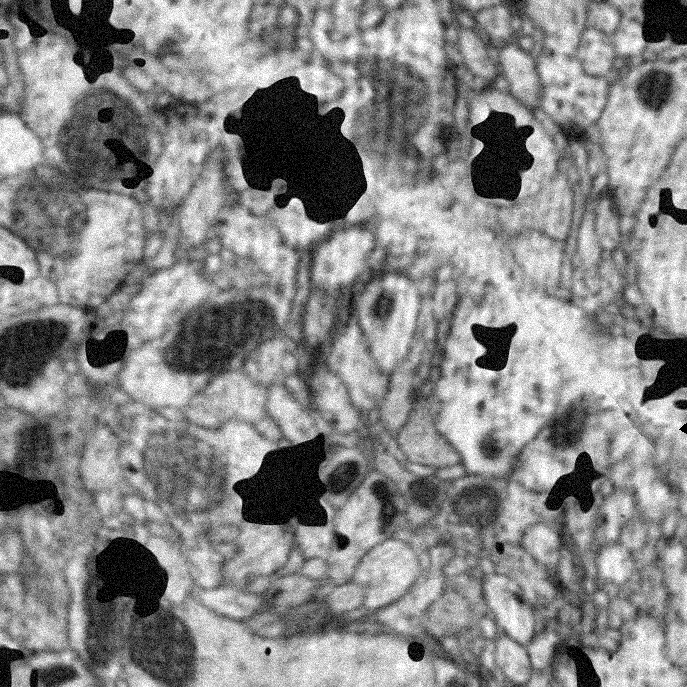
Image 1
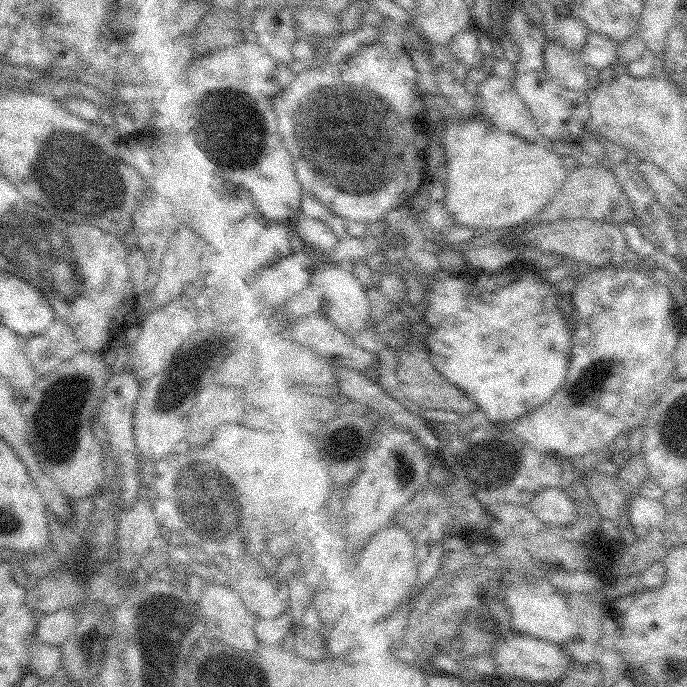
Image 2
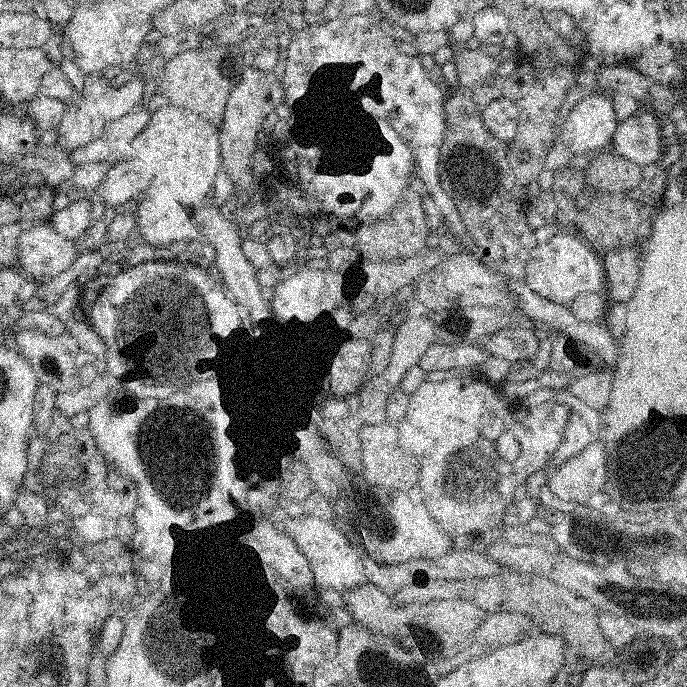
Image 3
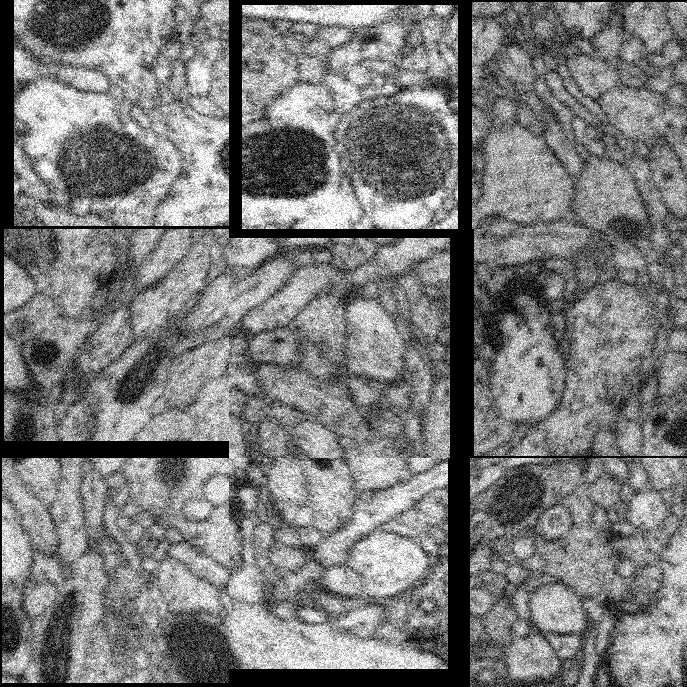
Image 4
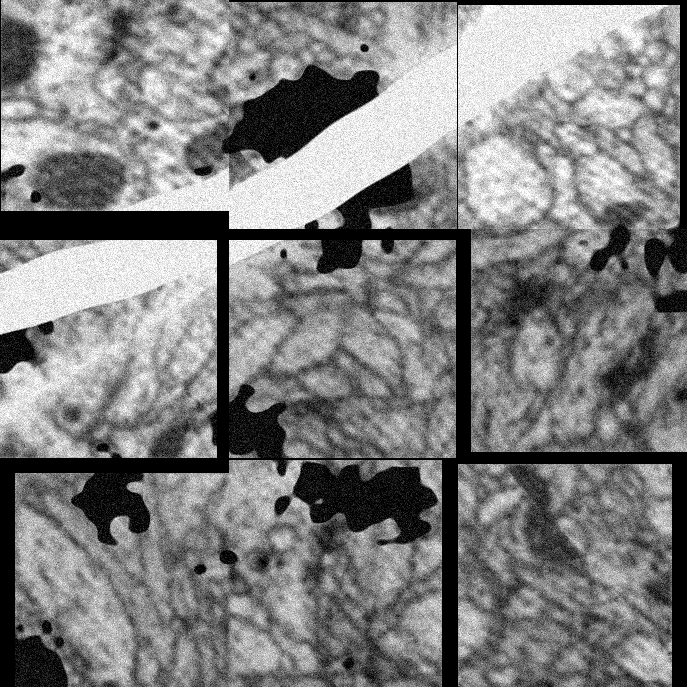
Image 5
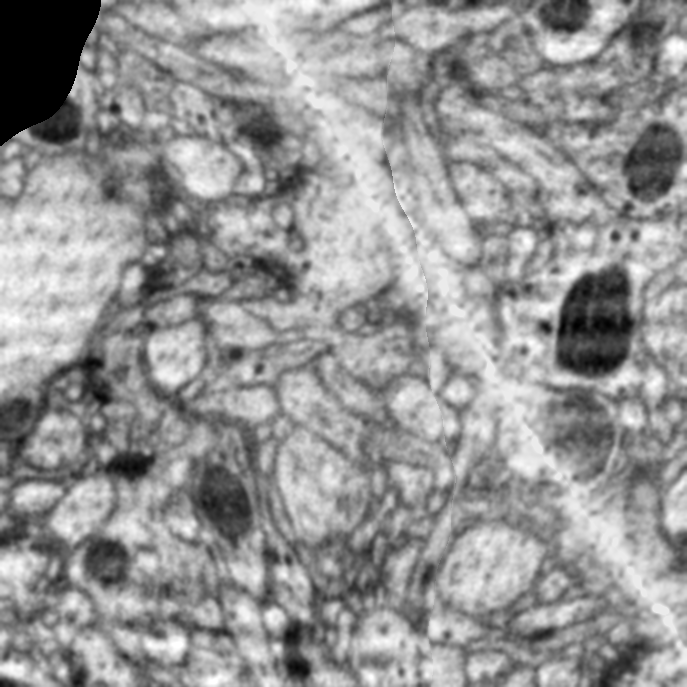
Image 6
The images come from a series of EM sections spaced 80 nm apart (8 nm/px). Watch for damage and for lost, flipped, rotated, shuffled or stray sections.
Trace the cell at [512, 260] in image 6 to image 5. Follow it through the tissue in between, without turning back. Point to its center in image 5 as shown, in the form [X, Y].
[255, 284]

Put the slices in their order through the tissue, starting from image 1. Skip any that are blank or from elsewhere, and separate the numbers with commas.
1, 2, 3, 4, 5, 6

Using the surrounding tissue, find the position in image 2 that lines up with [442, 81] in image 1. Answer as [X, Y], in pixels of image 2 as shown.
[412, 114]

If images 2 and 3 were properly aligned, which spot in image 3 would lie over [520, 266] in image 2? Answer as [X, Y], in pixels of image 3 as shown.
[264, 148]

